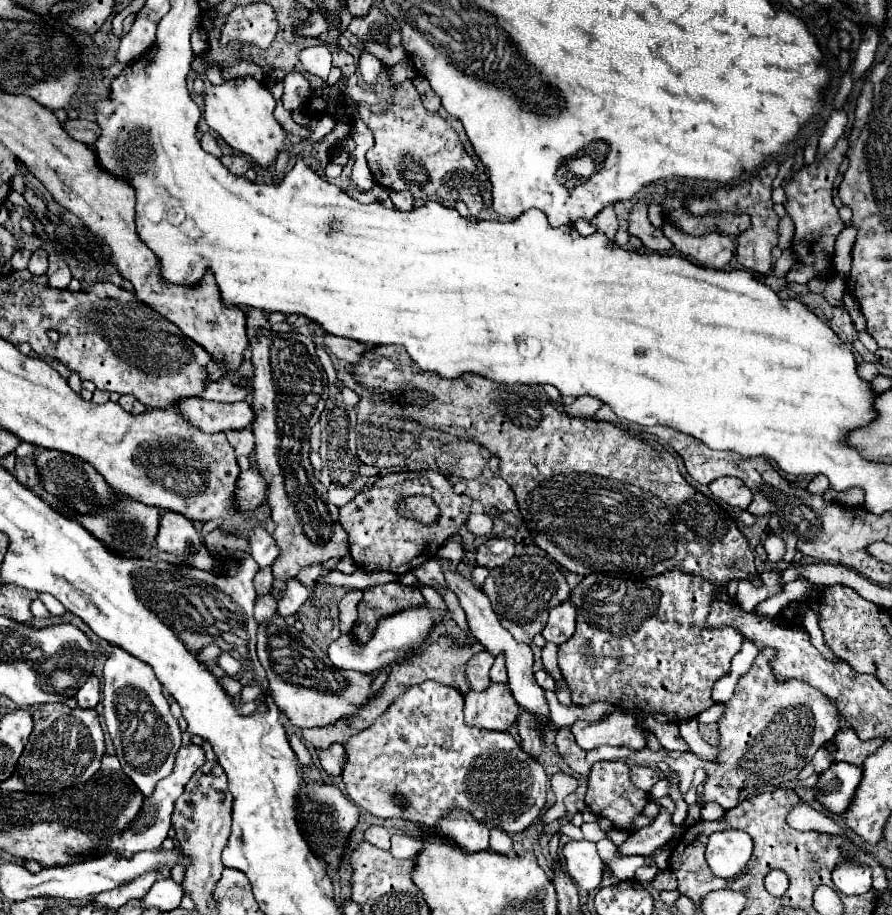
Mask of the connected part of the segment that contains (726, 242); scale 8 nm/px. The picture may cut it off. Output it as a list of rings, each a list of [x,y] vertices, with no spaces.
[[[663,221],[661,231],[681,255],[697,261],[703,267],[725,269],[735,255],[735,243],[721,233],[693,237],[689,233],[683,233],[679,227],[671,225],[669,221]]]

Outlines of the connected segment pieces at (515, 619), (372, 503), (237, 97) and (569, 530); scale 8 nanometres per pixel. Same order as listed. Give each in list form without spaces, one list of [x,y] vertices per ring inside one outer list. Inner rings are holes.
[[[521,555],[509,559],[501,567],[491,569],[489,577],[483,583],[483,593],[491,599],[493,611],[501,625],[517,641],[531,645],[533,637],[541,633],[549,611],[567,601],[571,589],[563,571],[551,559],[539,555]]]
[[[419,471],[419,473],[393,473],[381,477],[371,491],[361,491],[339,507],[339,521],[349,535],[349,553],[355,565],[361,571],[389,571],[389,573],[409,573],[413,567],[419,567],[427,559],[435,557],[435,551],[451,535],[459,533],[463,523],[469,517],[471,499],[467,495],[457,495],[449,479],[437,471]],[[411,495],[429,495],[441,509],[441,517],[433,525],[421,525],[411,519],[403,519],[397,513],[395,503]]]
[[[237,77],[231,81],[223,81],[223,85],[207,87],[203,93],[203,101],[203,119],[213,131],[221,135],[227,145],[253,157],[261,167],[269,167],[275,163],[287,133],[273,117],[275,99],[263,83],[253,77]]]
[[[375,347],[353,363],[351,375],[371,393],[391,393],[399,399],[405,415],[419,425],[451,433],[457,439],[475,441],[499,457],[499,473],[515,493],[521,511],[541,511],[539,517],[523,517],[531,533],[533,545],[545,551],[561,567],[577,575],[623,569],[623,573],[639,573],[639,577],[655,577],[659,573],[679,569],[689,575],[703,577],[725,589],[729,581],[749,579],[755,575],[755,553],[737,529],[735,521],[709,497],[691,487],[679,473],[675,457],[657,443],[645,443],[627,435],[605,421],[577,419],[555,409],[543,391],[531,385],[495,385],[479,375],[463,375],[441,379],[435,373],[423,373],[403,347]]]

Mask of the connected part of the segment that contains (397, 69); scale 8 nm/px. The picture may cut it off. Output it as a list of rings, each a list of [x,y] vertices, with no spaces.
[[[403,59],[403,61],[395,63],[395,65],[391,67],[391,71],[389,71],[389,81],[391,81],[393,85],[395,85],[395,83],[403,83],[405,79],[411,79],[411,77],[415,77],[415,69],[413,69],[413,65],[411,65],[409,59]]]

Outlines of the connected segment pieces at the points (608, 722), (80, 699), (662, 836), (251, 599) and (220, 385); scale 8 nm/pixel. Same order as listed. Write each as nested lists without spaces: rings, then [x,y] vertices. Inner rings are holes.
[[[623,709],[607,711],[599,721],[573,723],[573,735],[581,749],[595,749],[601,745],[627,745],[629,749],[645,747],[645,733],[635,725],[635,715]]]
[[[91,675],[79,691],[77,691],[75,697],[78,707],[83,709],[97,707],[99,695],[101,695],[101,683],[99,683],[99,679],[95,675]]]
[[[661,807],[655,821],[639,831],[633,831],[629,839],[619,847],[621,855],[651,855],[661,845],[669,843],[673,837],[683,835],[685,829],[682,825],[676,826],[671,821],[671,813]]]
[[[251,557],[245,559],[245,563],[241,565],[239,573],[233,577],[227,577],[227,589],[223,585],[223,593],[229,595],[229,599],[239,607],[239,611],[243,611],[243,617],[253,617],[253,605],[255,605],[255,587],[253,587],[253,577],[259,571],[259,565],[255,565],[255,561]]]
[[[233,373],[227,375],[227,377],[221,377],[219,381],[209,383],[201,397],[211,399],[211,401],[219,401],[219,403],[237,403],[237,401],[243,401],[249,391],[245,387],[235,387],[231,383],[231,379],[233,379]]]

